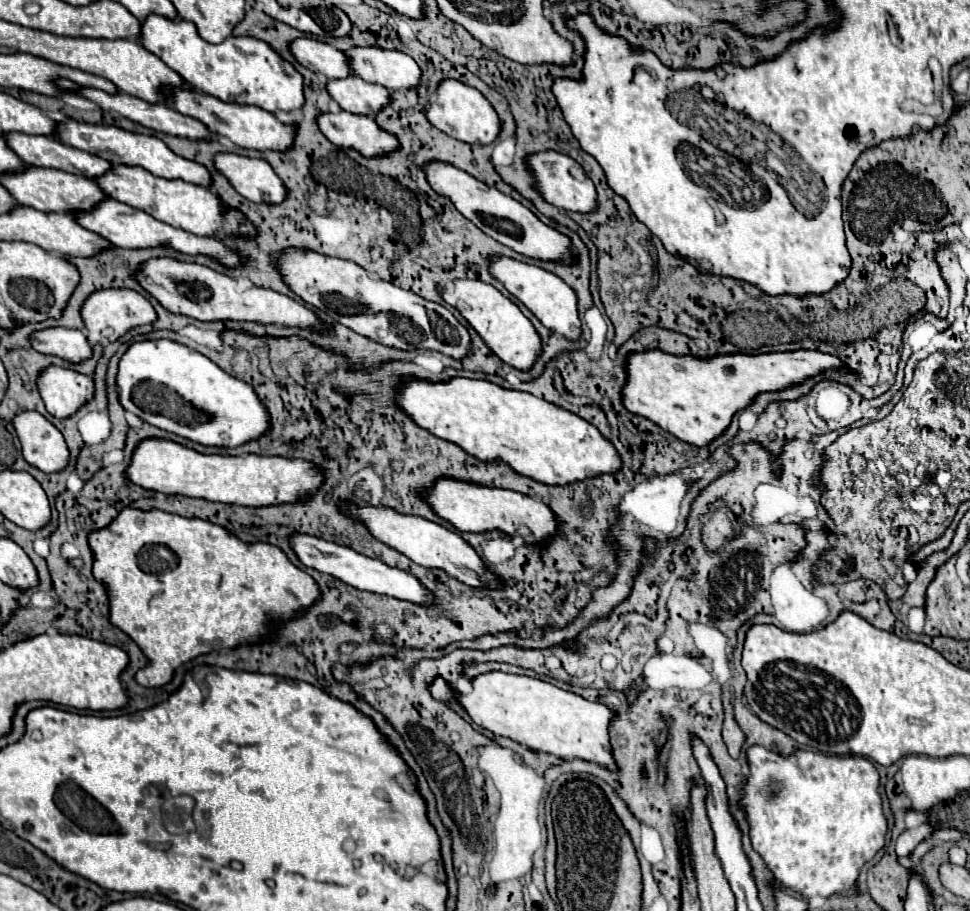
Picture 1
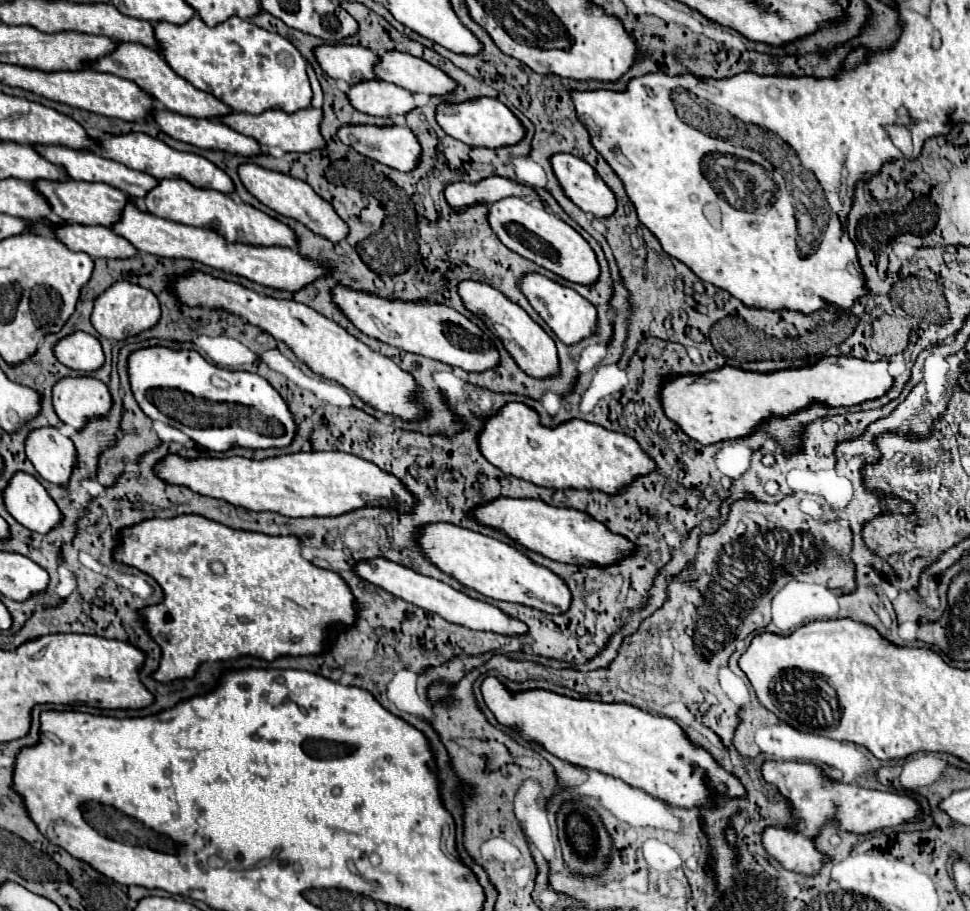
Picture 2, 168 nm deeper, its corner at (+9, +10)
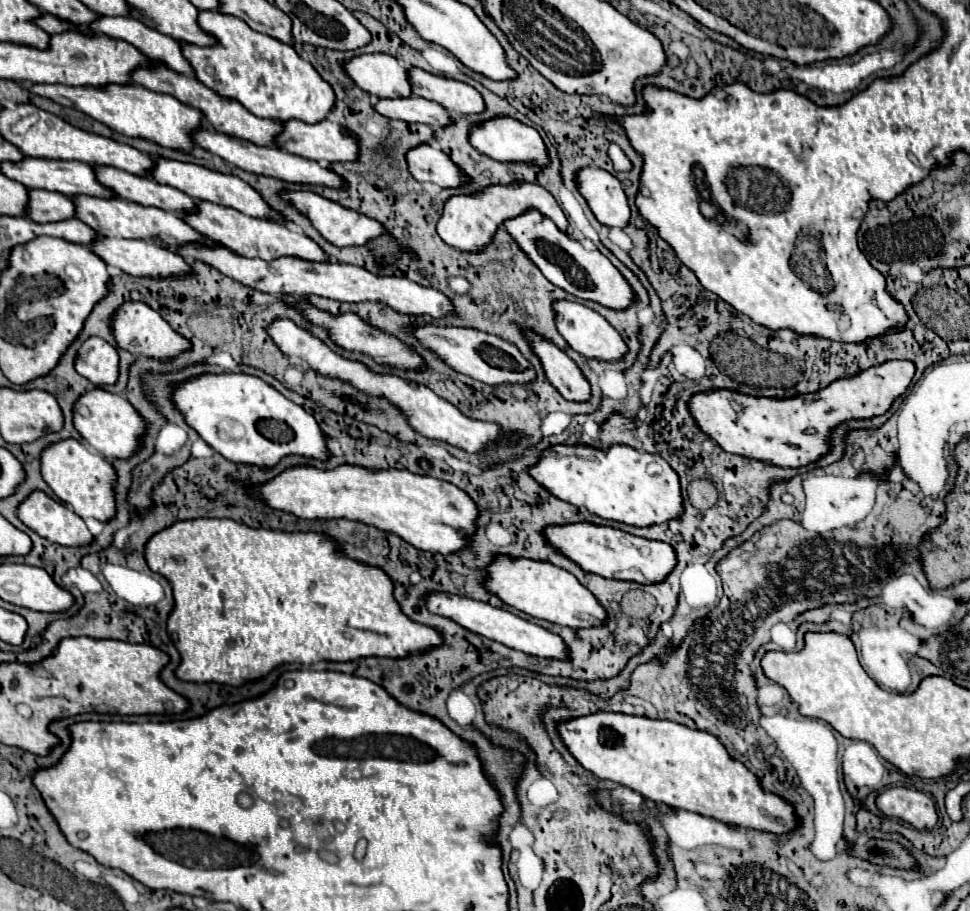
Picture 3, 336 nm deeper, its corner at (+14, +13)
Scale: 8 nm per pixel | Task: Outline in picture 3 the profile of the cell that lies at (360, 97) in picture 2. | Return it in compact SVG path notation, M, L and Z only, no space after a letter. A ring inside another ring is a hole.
M412 96L412 98L396 98L396 100L380 100L374 104L374 108L386 116L386 118L396 118L404 122L418 122L418 124L428 124L434 130L442 130L444 126L452 124L450 114L436 102Z

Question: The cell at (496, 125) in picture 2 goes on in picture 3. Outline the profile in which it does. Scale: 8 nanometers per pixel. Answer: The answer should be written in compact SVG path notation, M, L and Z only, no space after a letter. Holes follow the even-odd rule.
M496 118L496 120L488 120L484 124L478 124L472 128L470 132L470 142L476 150L480 150L482 154L498 160L498 162L518 162L518 164L532 164L532 166L538 166L538 168L546 168L550 164L550 158L548 158L548 150L546 150L546 144L542 140L542 136L514 120L514 118Z

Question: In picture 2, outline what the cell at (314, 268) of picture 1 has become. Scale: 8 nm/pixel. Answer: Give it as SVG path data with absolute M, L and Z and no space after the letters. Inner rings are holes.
M337 283L333 287L333 303L349 317L349 321L365 335L389 343L397 349L419 353L451 367L461 367L465 371L485 371L497 367L499 353L485 331L471 323L465 315L457 313L447 305L437 305L427 299L419 301L393 301L379 297L375 293L353 289Z

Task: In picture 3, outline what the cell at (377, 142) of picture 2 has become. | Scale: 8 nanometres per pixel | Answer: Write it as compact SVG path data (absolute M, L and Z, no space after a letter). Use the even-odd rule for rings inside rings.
M422 144L410 150L406 160L418 182L434 182L440 188L460 188L470 184L470 178L460 166L456 166L436 144Z

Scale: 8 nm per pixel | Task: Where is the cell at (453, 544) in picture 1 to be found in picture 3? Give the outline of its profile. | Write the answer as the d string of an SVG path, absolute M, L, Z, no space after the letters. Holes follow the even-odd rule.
M498 556L494 564L488 566L486 588L506 604L534 618L542 618L560 626L592 628L608 622L608 612L604 610L604 606L600 606L594 594L586 586L582 586L570 572L548 562L536 562L526 558L514 560L510 556Z

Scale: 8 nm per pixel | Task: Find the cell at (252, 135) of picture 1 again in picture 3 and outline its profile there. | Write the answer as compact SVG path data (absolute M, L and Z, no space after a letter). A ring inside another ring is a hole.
M296 120L284 122L284 132L280 134L276 142L280 148L288 152L308 158L308 160L316 160L324 166L334 164L334 162L356 162L360 154L358 138L350 130L344 130L344 126L340 126L338 122L330 122L330 120L324 120L318 124L306 124L306 122L296 122Z

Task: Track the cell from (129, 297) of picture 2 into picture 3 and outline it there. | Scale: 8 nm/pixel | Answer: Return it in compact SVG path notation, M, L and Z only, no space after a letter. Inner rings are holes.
M124 302L122 308L112 318L112 332L114 332L120 348L128 350L130 354L154 358L158 362L170 362L176 356L180 356L182 352L192 350L192 344L184 336L174 332L170 328L170 324L144 302Z

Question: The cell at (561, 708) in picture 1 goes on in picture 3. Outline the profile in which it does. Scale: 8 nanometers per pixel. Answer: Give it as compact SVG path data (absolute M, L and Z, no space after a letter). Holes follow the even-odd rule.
M596 712L560 724L560 736L570 754L596 778L618 782L656 804L696 812L732 826L790 834L798 828L794 806L770 794L740 760L732 758L720 740L670 720Z

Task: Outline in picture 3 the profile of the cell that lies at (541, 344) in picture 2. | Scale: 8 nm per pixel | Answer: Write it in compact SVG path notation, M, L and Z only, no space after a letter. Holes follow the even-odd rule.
M528 330L526 334L530 336L532 346L534 346L536 354L540 356L540 360L544 364L544 372L546 372L548 380L556 386L556 390L566 400L572 400L572 402L586 402L586 400L590 400L590 396L592 396L590 382L582 374L578 364L574 360L570 360L550 340L542 338L540 334L536 334L532 330Z

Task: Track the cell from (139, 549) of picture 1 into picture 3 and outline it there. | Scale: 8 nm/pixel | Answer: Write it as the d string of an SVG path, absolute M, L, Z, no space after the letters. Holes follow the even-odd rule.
M198 518L198 520L176 522L170 528L152 536L150 542L146 544L146 560L150 570L166 576L174 590L176 606L168 618L168 634L172 636L172 640L176 640L176 648L182 656L182 664L178 666L176 676L186 682L216 682L216 684L228 684L228 686L244 686L246 682L262 680L280 664L314 664L320 660L348 662L348 660L368 658L368 656L408 658L410 654L422 654L444 644L444 638L438 630L410 620L400 610L400 604L396 602L392 594L394 582L392 578L388 578L388 574L380 566L368 566L368 564L356 562L354 558L348 558L348 554L340 550L340 542L322 532L282 532L282 530L268 530L268 528L250 528L230 518L220 518L220 520Z

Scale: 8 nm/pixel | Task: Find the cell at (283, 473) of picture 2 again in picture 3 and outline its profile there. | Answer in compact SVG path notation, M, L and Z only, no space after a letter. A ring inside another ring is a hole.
M350 464L334 470L318 470L310 466L292 468L254 488L254 494L258 494L270 508L290 512L298 518L344 518L364 522L400 536L418 550L442 556L468 546L468 540L476 534L476 520L480 516L476 502L446 480L412 474L408 470L376 472Z

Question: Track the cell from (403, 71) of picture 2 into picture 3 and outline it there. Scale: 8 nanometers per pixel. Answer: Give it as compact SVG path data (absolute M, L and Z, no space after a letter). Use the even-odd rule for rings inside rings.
M412 68L410 70L410 82L414 96L438 102L440 106L458 112L458 114L480 114L486 110L482 94L458 80L434 76L426 70Z

